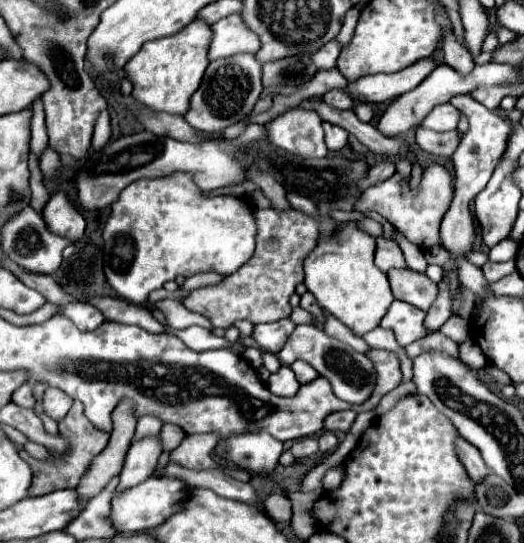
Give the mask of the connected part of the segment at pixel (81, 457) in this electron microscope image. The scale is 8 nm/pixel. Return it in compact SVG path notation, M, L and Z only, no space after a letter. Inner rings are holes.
M74 401L72 409L66 413L66 417L62 421L58 421L58 429L60 433L72 443L72 451L70 455L62 455L62 457L54 457L50 455L48 461L36 461L34 457L30 457L24 449L20 451L20 457L30 465L32 469L32 485L28 489L28 497L40 497L40 495L48 495L60 489L74 489L78 485L78 479L84 475L84 471L88 469L90 461L108 445L108 433L96 429L94 425L90 425L90 421L84 417L82 413L82 403Z

